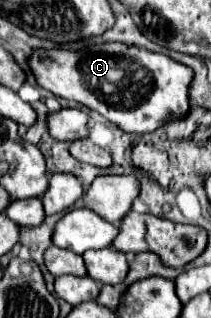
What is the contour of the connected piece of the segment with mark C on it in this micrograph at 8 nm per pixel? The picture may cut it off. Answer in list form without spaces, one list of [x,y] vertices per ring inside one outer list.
[[[89,43],[87,47],[83,47],[81,51],[73,51],[73,49],[35,49],[31,53],[31,57],[27,59],[37,83],[51,91],[55,97],[61,97],[61,99],[71,99],[71,101],[77,101],[97,113],[101,113],[103,117],[107,117],[111,123],[117,123],[123,131],[127,133],[147,133],[147,131],[155,131],[157,127],[161,127],[169,117],[181,117],[189,111],[189,97],[187,97],[187,89],[189,89],[189,83],[193,79],[193,71],[189,67],[185,67],[183,63],[177,63],[173,61],[171,57],[167,55],[161,55],[161,53],[153,53],[153,51],[147,51],[143,47],[135,47],[135,45],[127,45],[127,43]]]

